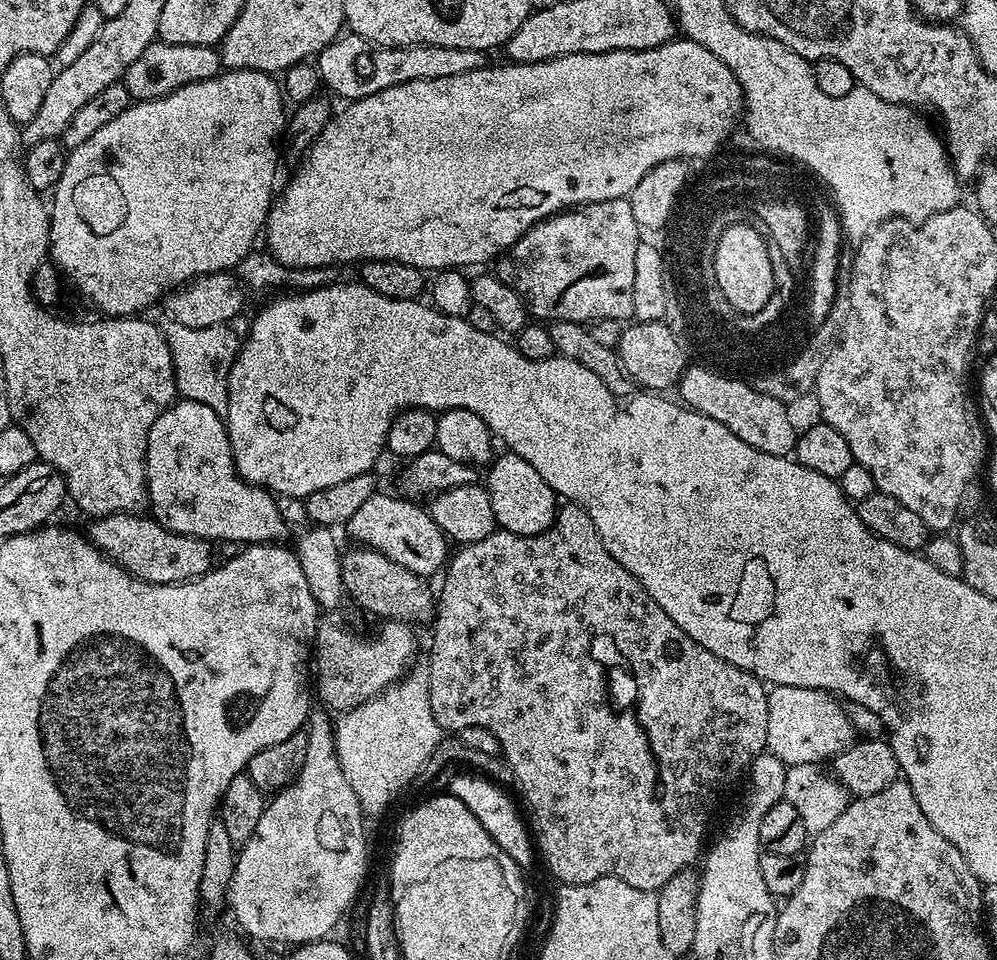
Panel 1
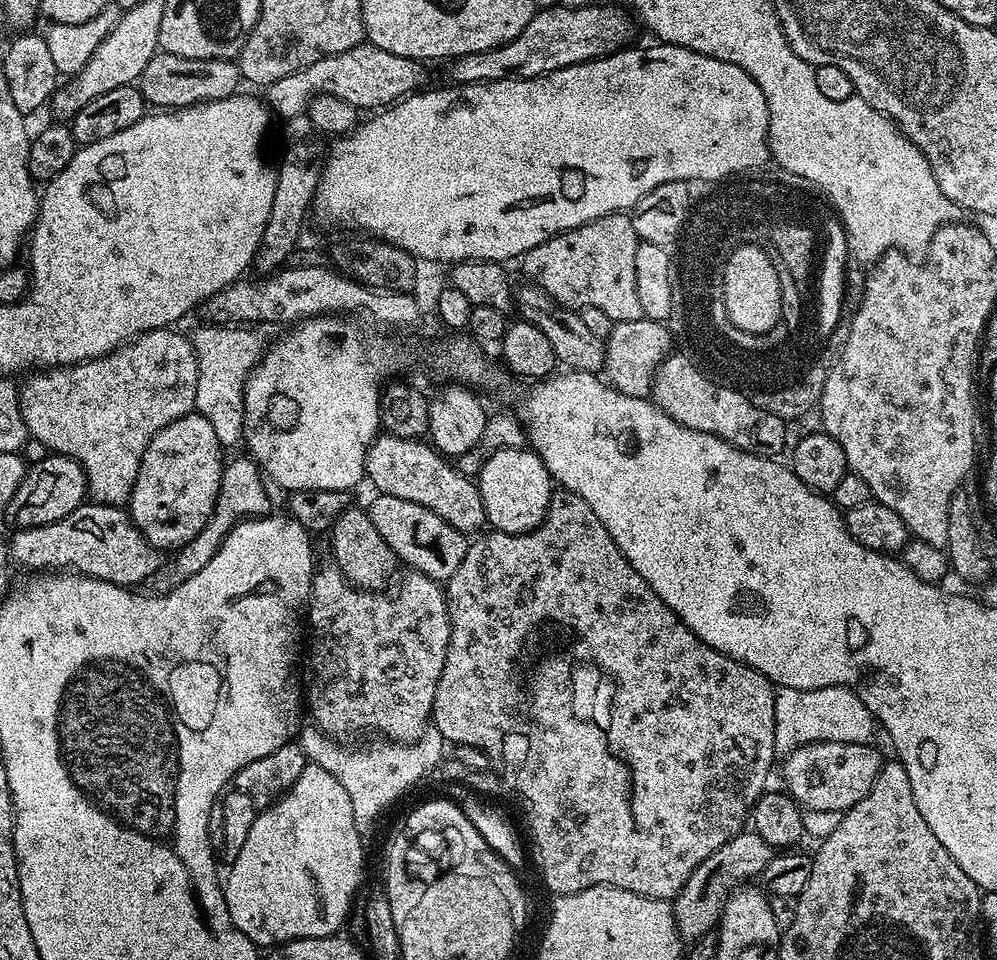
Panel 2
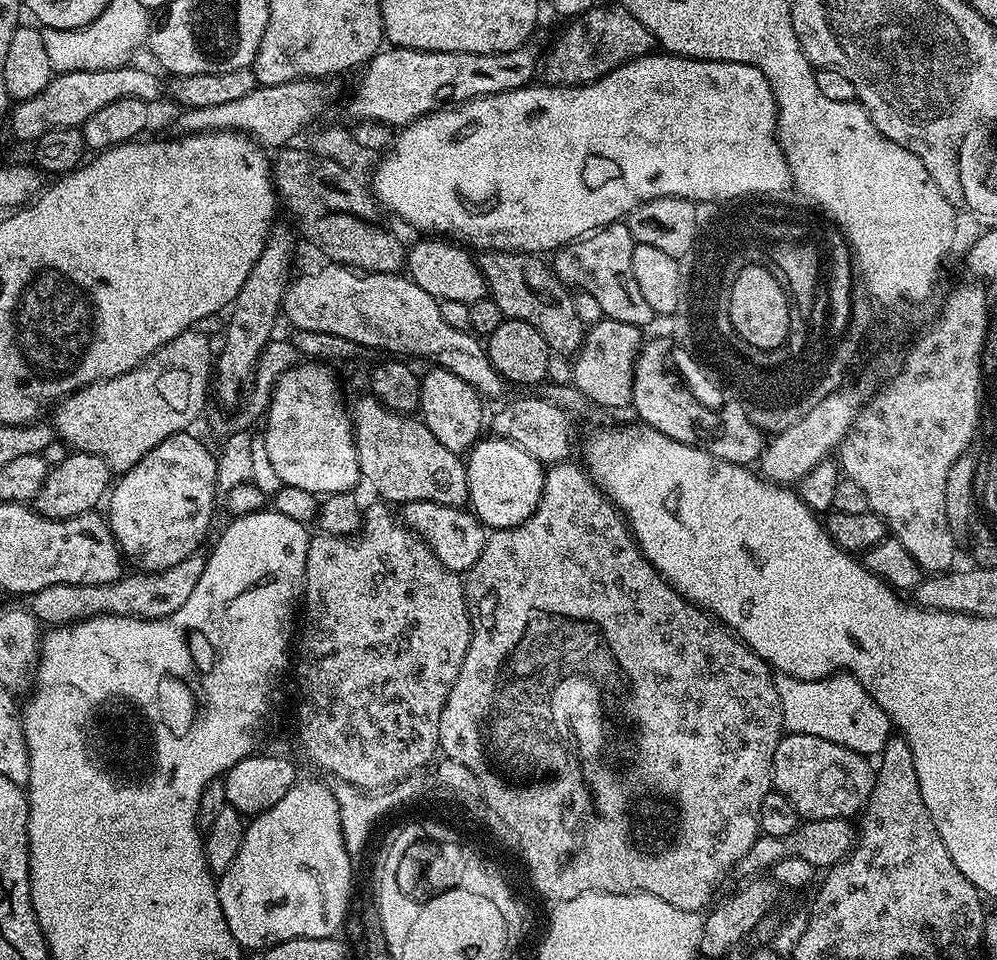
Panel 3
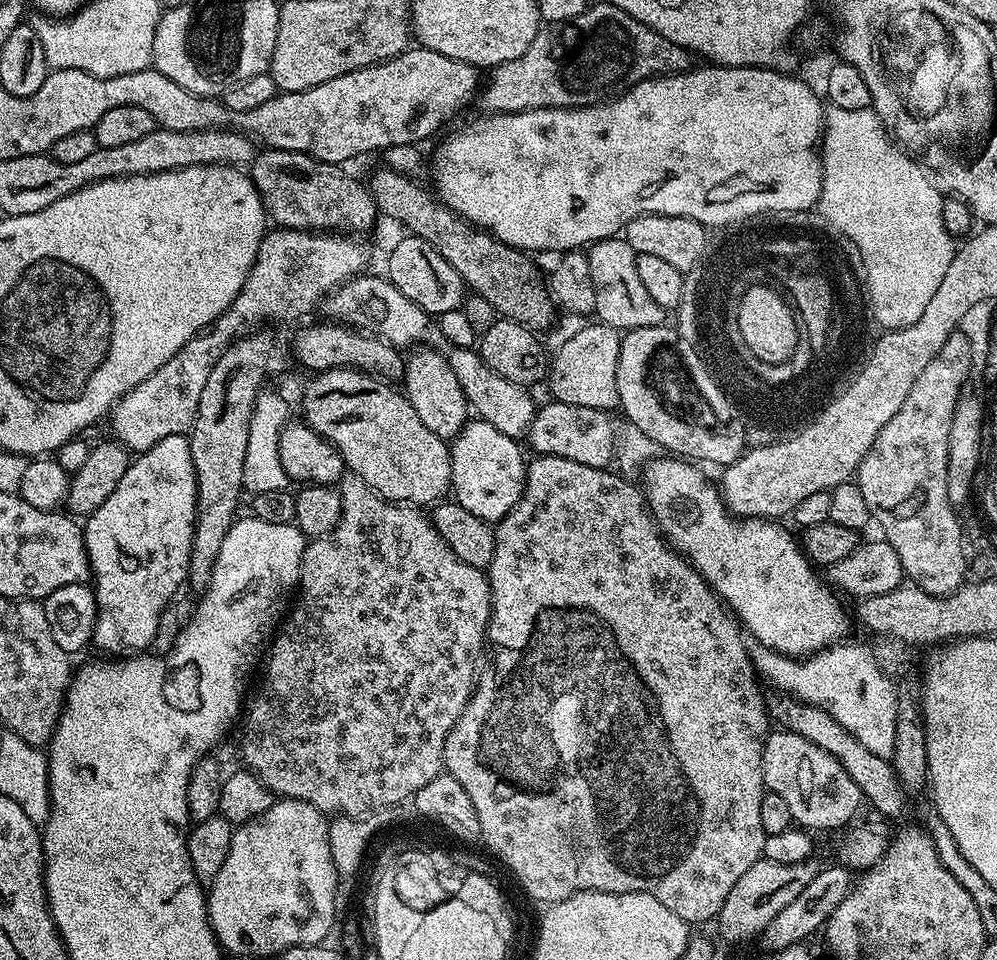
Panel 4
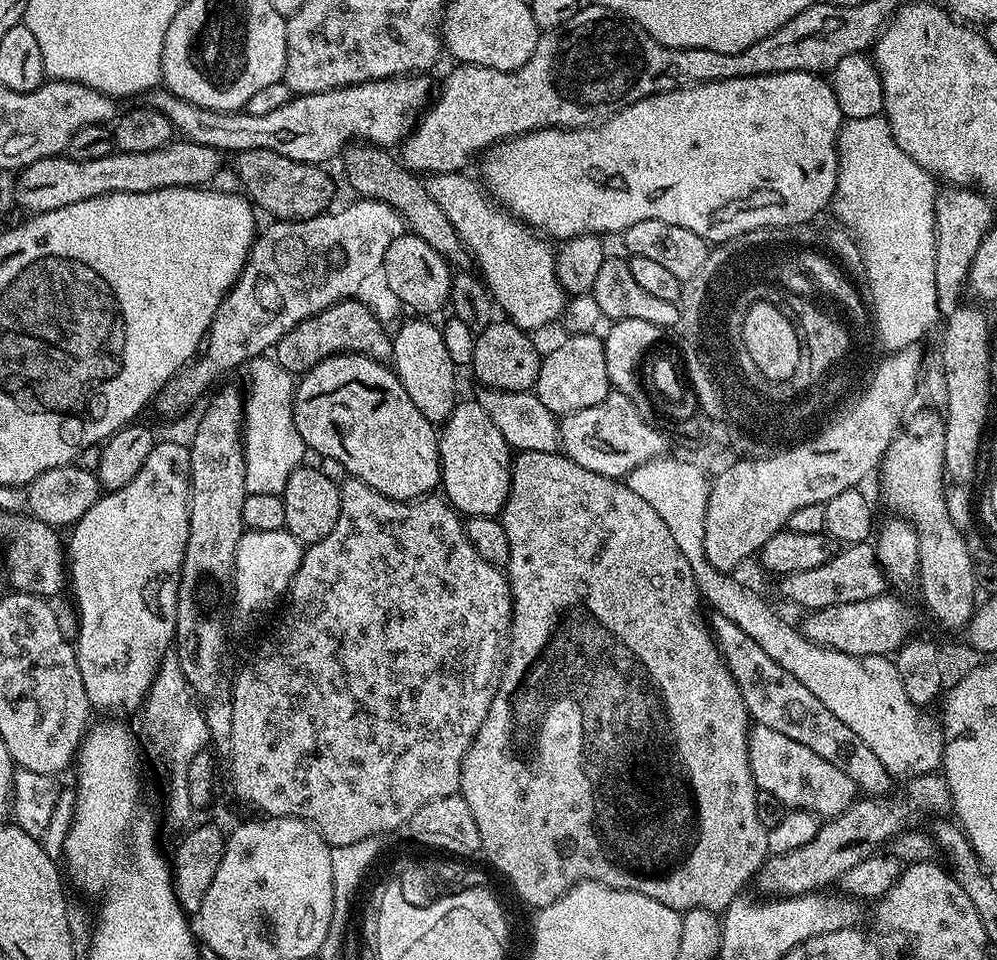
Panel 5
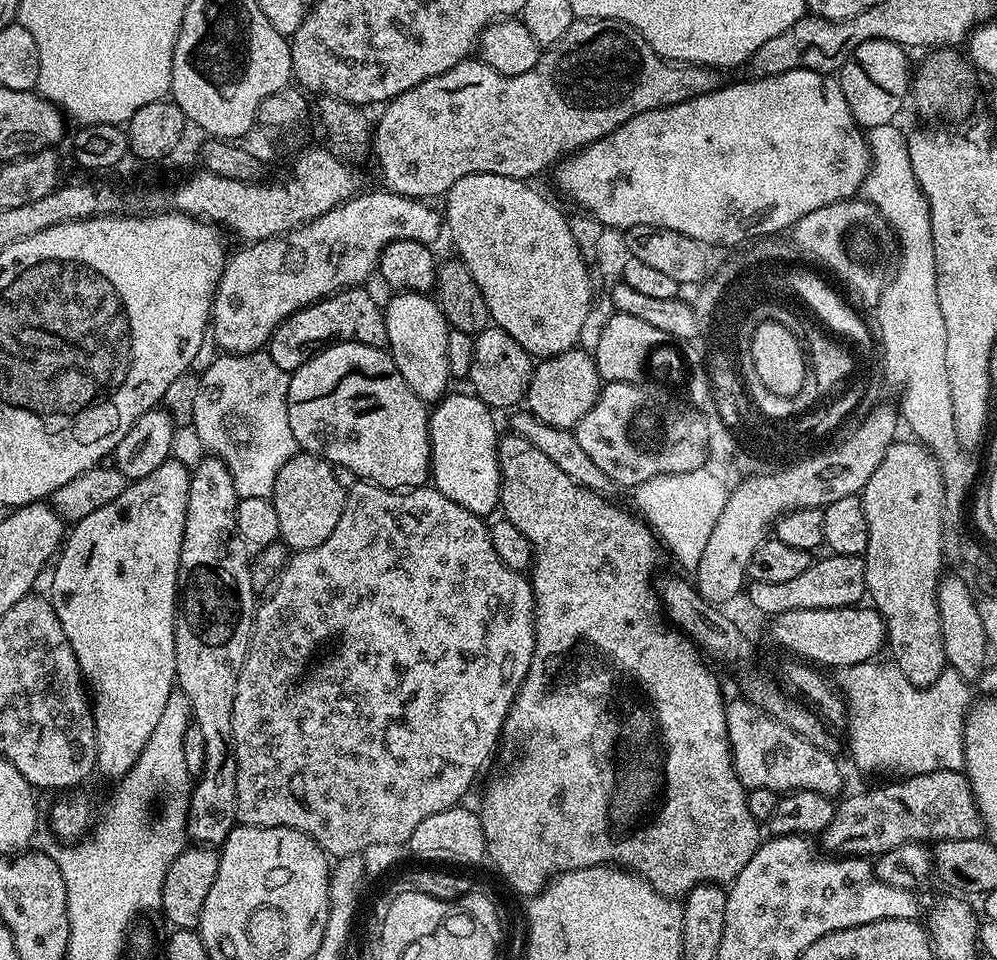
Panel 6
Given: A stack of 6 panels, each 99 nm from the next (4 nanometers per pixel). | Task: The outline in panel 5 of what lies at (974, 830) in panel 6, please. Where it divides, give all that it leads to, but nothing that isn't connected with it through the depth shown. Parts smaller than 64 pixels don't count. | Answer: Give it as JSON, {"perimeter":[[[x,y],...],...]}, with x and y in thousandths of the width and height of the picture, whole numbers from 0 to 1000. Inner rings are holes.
{"perimeter":[[[939,804],[919,806],[910,814],[903,829],[892,827],[882,831],[860,831],[844,850],[827,853],[820,869],[794,888],[771,891],[756,914],[763,934],[807,933],[809,929],[829,926],[829,921],[843,919],[857,902],[882,889],[902,867],[915,865],[926,850],[935,845],[947,848],[954,843],[955,828],[946,807]]]}

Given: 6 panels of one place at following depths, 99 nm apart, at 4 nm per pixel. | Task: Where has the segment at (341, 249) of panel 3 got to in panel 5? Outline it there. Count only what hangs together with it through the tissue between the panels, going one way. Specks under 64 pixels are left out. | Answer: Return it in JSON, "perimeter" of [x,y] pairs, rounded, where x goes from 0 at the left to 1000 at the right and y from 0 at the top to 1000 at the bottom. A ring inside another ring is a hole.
{"perimeter":[[[247,156],[236,159],[235,167],[244,203],[262,222],[270,221],[277,229],[306,229],[322,225],[334,216],[333,199],[337,192],[328,174],[295,169],[295,165],[275,160],[275,156]]]}

